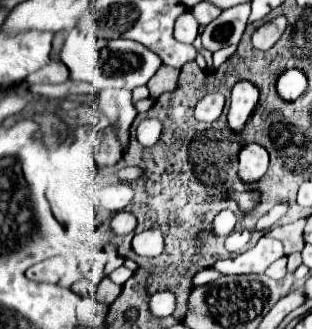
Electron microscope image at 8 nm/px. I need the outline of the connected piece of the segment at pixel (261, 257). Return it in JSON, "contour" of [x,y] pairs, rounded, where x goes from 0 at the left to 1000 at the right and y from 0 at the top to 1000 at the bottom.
{"contour":[[[837,723],[804,760],[753,784],[702,790],[676,815],[718,827],[724,836],[843,833],[869,796],[907,778],[907,748],[901,754],[894,748],[901,736]]]}

